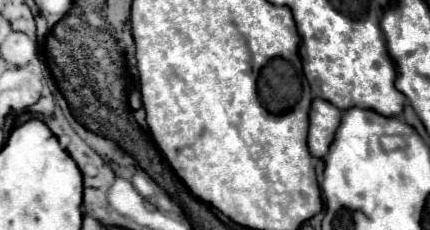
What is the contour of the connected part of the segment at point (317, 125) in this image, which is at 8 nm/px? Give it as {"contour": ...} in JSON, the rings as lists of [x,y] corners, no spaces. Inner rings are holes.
{"contour":[[[315,98],[309,110],[309,136],[307,146],[315,158],[323,158],[329,150],[333,134],[341,122],[341,110],[331,102]]]}

